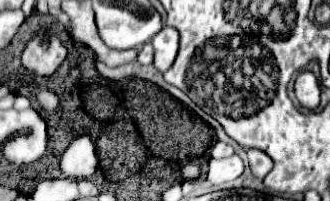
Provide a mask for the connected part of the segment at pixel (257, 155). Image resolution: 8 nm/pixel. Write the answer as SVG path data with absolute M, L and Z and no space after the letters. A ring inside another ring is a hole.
M248 150L248 162L256 178L264 178L272 170L272 158L266 156L262 150Z

